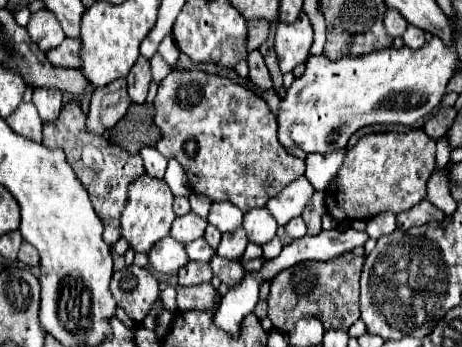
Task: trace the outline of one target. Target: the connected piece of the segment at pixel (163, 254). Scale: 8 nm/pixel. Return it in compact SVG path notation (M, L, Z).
M164 237L160 239L152 249L150 249L150 265L152 269L168 275L176 275L180 267L188 263L186 255L186 245L176 241L174 237Z

